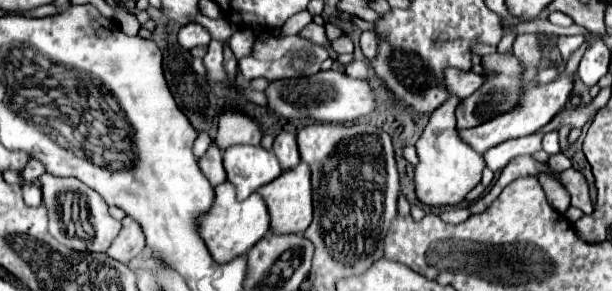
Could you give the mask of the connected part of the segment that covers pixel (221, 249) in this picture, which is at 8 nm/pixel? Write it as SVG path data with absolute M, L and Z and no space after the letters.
M228 181L214 187L214 191L216 191L214 205L200 219L200 233L208 245L214 261L228 263L234 257L248 253L250 247L254 247L270 231L270 213L268 213L268 207L266 207L262 195L258 195L258 193L252 193L248 199L238 201L234 185L230 185Z

